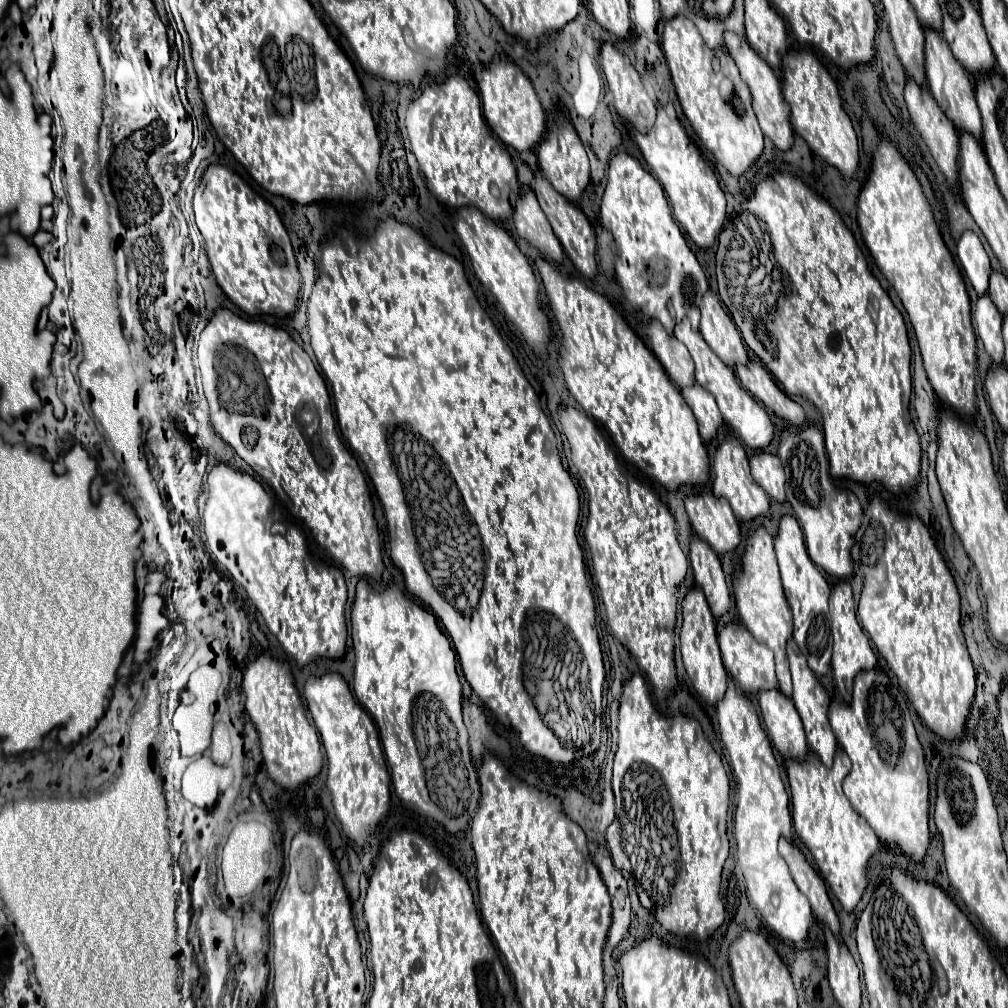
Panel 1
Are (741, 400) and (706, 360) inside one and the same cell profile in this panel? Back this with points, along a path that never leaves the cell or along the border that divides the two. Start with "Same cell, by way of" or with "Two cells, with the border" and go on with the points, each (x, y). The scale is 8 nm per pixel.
Same cell, by way of (709, 371)

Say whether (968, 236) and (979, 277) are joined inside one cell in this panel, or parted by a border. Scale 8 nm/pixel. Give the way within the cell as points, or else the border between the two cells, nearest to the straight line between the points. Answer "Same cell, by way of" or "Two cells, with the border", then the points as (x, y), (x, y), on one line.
Same cell, by way of (980, 265)

